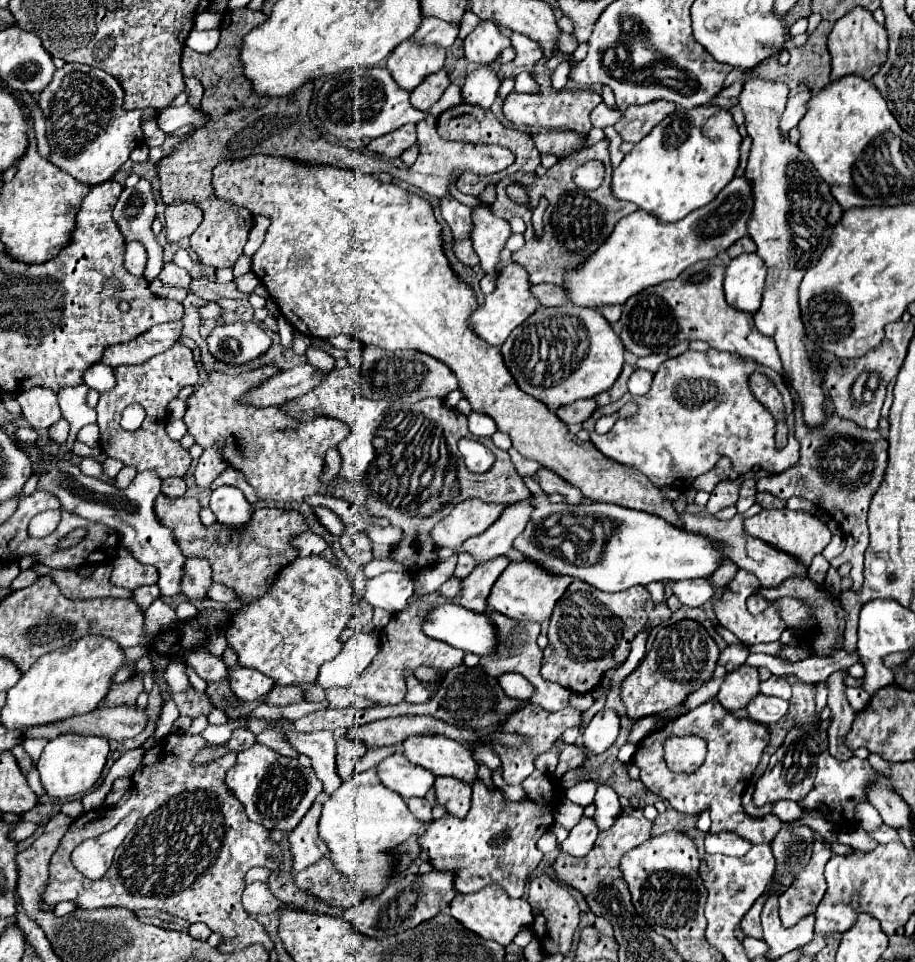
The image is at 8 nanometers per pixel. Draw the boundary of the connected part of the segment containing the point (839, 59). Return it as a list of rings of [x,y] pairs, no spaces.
[[[856,7],[854,11],[850,11],[848,15],[836,21],[828,37],[828,49],[832,55],[832,73],[830,73],[832,81],[846,75],[860,75],[862,79],[870,81],[886,61],[888,35],[886,35],[886,29],[874,21],[870,11]]]

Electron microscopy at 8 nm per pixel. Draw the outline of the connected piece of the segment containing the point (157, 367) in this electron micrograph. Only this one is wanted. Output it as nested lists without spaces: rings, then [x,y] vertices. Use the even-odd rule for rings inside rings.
[[[176,343],[168,351],[152,357],[144,365],[122,365],[116,367],[116,387],[108,393],[100,395],[98,401],[98,427],[100,427],[100,447],[102,451],[112,457],[122,461],[124,465],[132,465],[138,471],[152,469],[158,473],[160,479],[168,477],[184,477],[188,467],[190,467],[190,453],[180,445],[180,441],[172,441],[166,431],[164,431],[164,421],[166,421],[166,407],[170,399],[178,395],[178,391],[184,385],[196,385],[198,381],[198,369],[194,365],[192,351],[184,347],[182,343]],[[130,403],[140,403],[146,411],[144,425],[130,433],[120,427],[120,417],[126,405]]]

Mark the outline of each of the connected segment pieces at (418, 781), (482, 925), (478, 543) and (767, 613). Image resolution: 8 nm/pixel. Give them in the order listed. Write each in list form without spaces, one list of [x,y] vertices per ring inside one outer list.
[[[394,753],[376,765],[380,781],[400,797],[424,797],[434,785],[434,775],[418,765],[412,765],[402,753]]]
[[[498,883],[484,887],[482,891],[470,893],[470,895],[456,895],[450,903],[448,913],[458,919],[464,927],[468,927],[470,931],[474,931],[476,935],[484,937],[484,939],[492,939],[498,941],[500,945],[508,945],[512,943],[512,939],[524,931],[530,929],[530,923],[534,923],[534,915],[530,911],[530,905],[526,899],[512,899],[506,895],[506,891],[502,887],[498,887]]]
[[[532,497],[506,507],[498,523],[488,527],[482,535],[466,539],[458,549],[441,548],[438,551],[438,559],[445,560],[453,554],[470,553],[476,565],[488,563],[490,559],[504,555],[512,547],[512,541],[526,527],[530,513],[532,513]]]
[[[740,569],[740,571],[736,573],[736,577],[724,587],[720,599],[712,603],[714,615],[716,615],[718,623],[720,623],[722,627],[730,629],[730,631],[732,631],[742,643],[746,643],[746,645],[778,641],[780,635],[782,635],[782,631],[786,629],[786,627],[784,627],[784,621],[780,619],[780,611],[778,611],[776,607],[766,607],[764,613],[758,613],[758,615],[750,615],[750,613],[746,611],[746,599],[748,599],[752,593],[756,593],[758,589],[760,589],[760,583],[758,583],[756,575],[752,575],[752,573]]]

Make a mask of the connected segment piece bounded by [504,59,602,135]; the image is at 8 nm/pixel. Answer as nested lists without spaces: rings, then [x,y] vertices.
[[[542,59],[534,65],[534,79],[540,85],[540,93],[536,95],[528,95],[528,93],[516,93],[512,91],[506,101],[504,101],[504,115],[508,121],[512,121],[514,125],[524,125],[524,127],[540,127],[540,129],[570,129],[570,131],[578,131],[578,133],[588,133],[592,129],[590,125],[590,113],[592,109],[602,103],[602,97],[598,93],[592,93],[590,89],[582,91],[582,93],[560,93],[552,89],[550,83],[550,75],[552,71],[546,67],[548,59]]]

